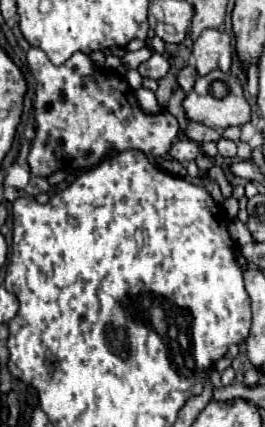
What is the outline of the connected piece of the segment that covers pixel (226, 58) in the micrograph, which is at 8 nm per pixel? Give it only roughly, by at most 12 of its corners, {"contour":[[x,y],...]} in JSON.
{"contour":[[206,30],[194,42],[192,56],[200,76],[228,72],[230,36]]}

